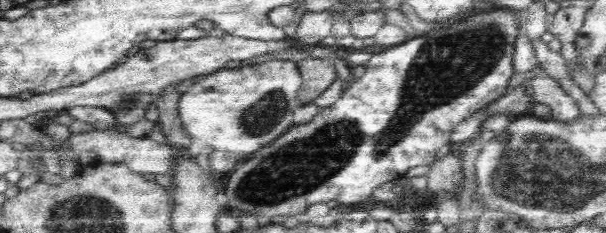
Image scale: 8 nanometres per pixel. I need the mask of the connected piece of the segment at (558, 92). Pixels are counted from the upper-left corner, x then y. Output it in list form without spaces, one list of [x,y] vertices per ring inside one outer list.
[[[543,74],[532,80],[535,95],[532,99],[549,106],[551,120],[568,124],[582,116],[578,102],[570,97],[552,77]]]

